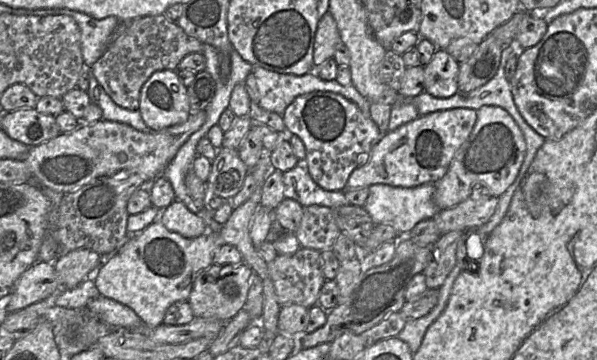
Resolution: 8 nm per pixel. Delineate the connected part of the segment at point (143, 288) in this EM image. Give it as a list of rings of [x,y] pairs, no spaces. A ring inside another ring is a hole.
[[[263,147],[260,159],[249,171],[256,181],[255,191],[247,201],[233,210],[218,232],[207,231],[195,238],[185,238],[169,231],[156,220],[140,233],[130,234],[131,237],[116,252],[103,259],[103,263],[92,276],[100,296],[131,308],[143,324],[155,328],[163,323],[165,312],[170,305],[177,301],[187,301],[197,275],[214,263],[216,250],[223,245],[232,245],[240,251],[243,263],[258,274],[263,283],[263,313],[257,322],[263,330],[277,334],[282,306],[278,303],[267,262],[257,253],[250,237],[250,226],[261,202],[262,187],[272,170],[271,152]]]

